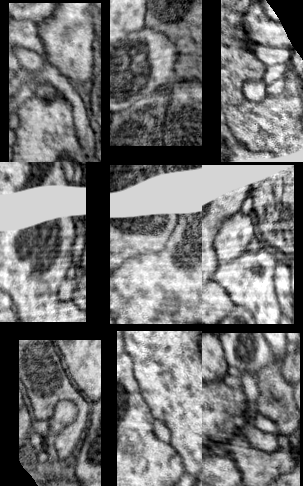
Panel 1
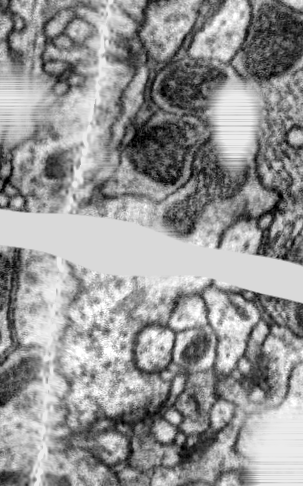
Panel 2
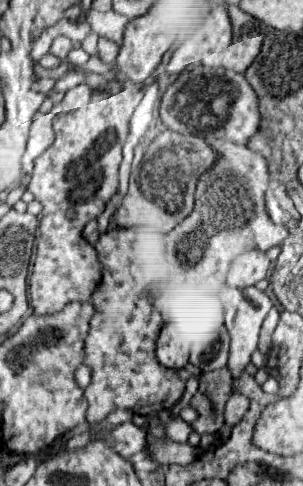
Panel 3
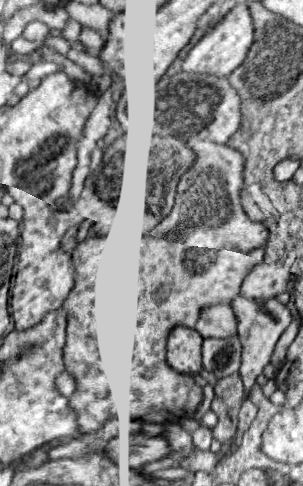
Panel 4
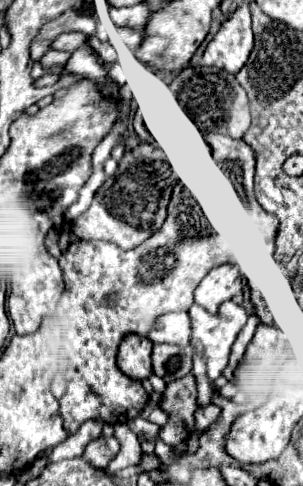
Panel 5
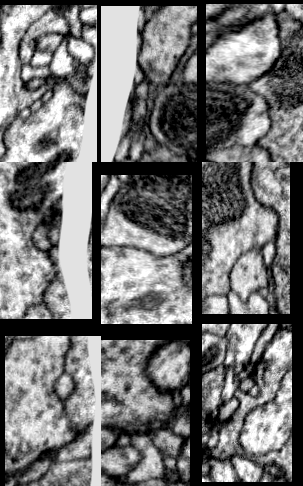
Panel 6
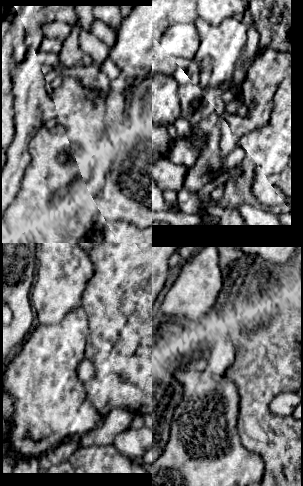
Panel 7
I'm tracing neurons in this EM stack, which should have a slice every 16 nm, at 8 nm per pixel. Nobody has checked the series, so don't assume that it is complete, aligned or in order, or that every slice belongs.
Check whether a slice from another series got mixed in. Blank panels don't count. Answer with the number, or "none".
none

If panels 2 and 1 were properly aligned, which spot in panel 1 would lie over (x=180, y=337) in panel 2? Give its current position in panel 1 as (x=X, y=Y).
(x=225, y=340)

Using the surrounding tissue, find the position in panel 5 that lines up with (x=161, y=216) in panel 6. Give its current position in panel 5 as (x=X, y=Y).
(x=135, y=206)

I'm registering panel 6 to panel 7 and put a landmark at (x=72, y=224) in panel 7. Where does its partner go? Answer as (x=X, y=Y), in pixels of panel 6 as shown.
(x=30, y=213)

